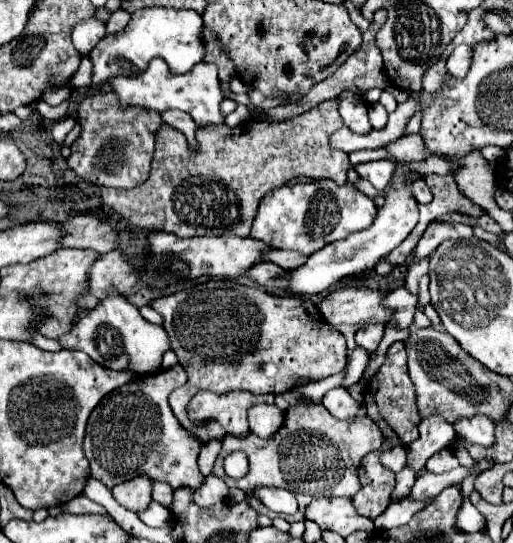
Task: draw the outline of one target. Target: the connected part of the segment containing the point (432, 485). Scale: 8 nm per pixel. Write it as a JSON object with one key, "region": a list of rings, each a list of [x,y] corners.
{"region":[[[455,468],[451,472],[445,472],[445,474],[423,474],[421,478],[417,478],[417,482],[413,484],[413,488],[409,490],[407,498],[409,500],[429,500],[429,498],[435,498],[439,496],[439,492],[447,486],[453,486],[453,484],[461,484],[463,478],[469,474],[469,470],[465,468]]]}

